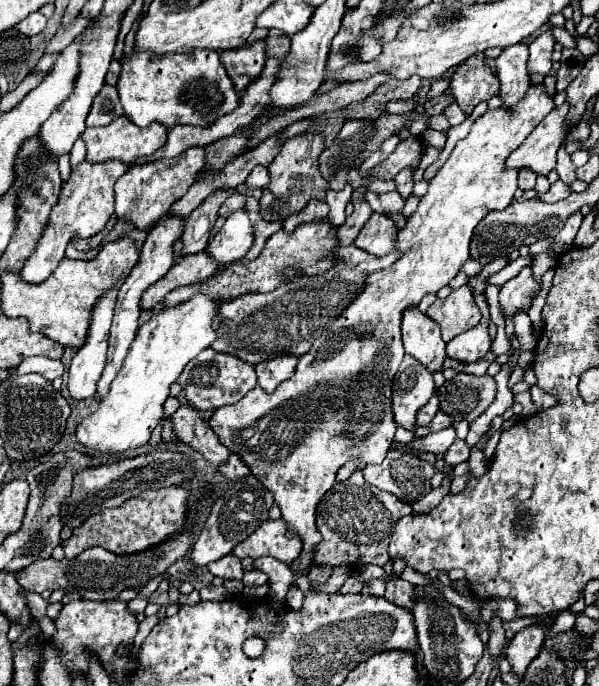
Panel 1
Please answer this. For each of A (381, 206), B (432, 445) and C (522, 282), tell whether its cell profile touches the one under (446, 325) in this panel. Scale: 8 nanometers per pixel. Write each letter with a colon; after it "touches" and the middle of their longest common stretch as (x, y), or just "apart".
A: apart
B: apart
C: apart

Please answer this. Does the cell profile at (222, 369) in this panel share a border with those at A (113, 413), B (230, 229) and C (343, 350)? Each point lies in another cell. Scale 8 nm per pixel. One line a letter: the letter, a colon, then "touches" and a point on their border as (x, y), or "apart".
A: touches (190, 360)
B: apart
C: touches (233, 402)

